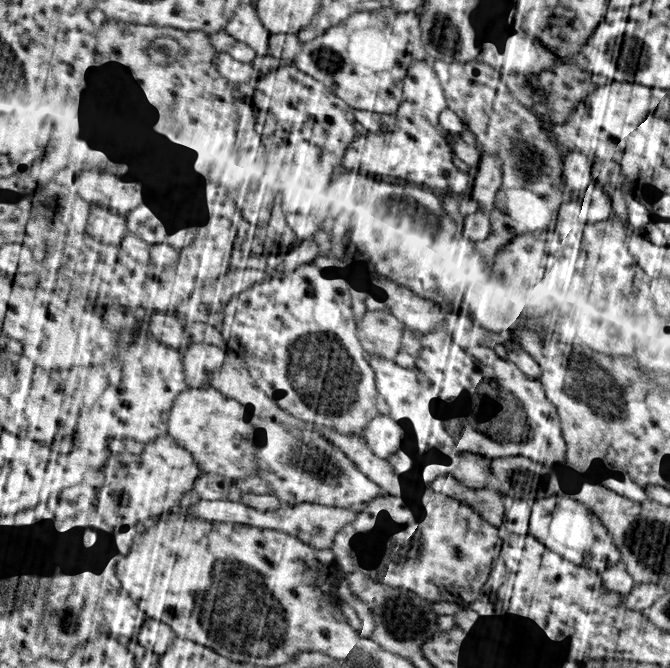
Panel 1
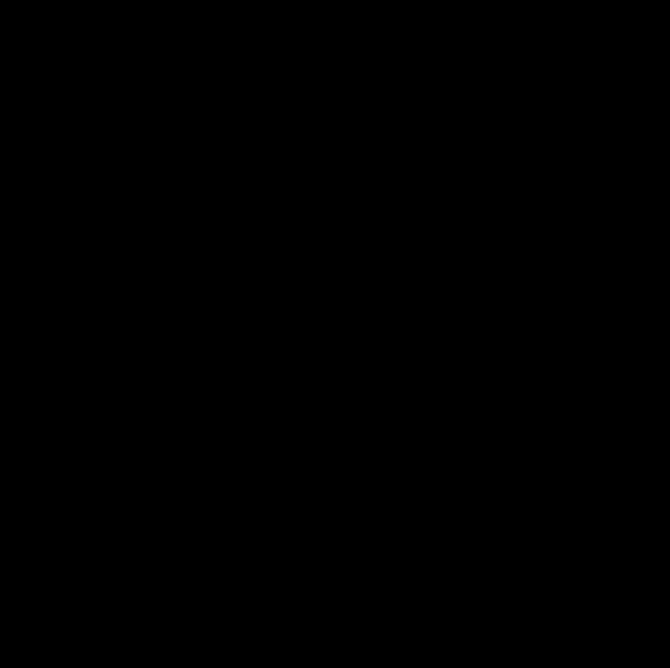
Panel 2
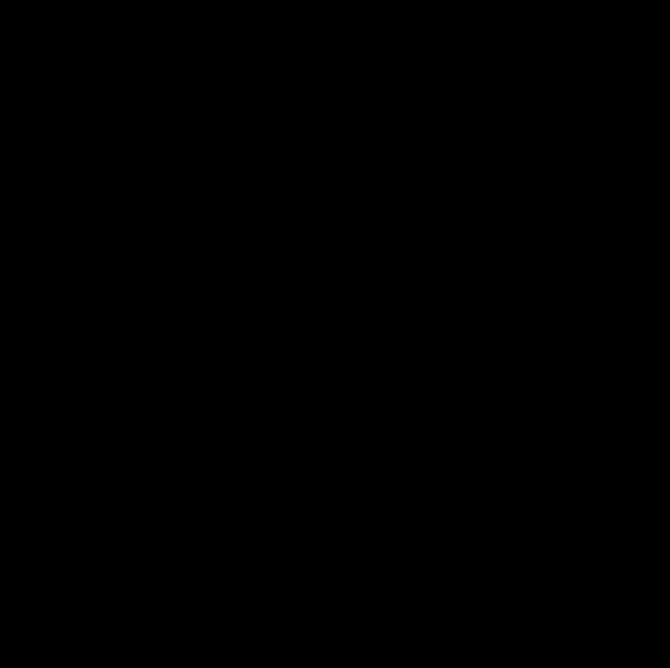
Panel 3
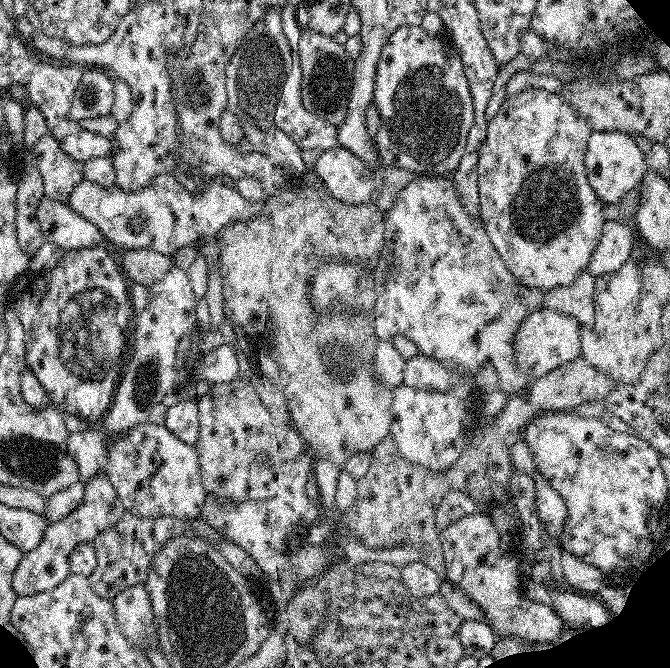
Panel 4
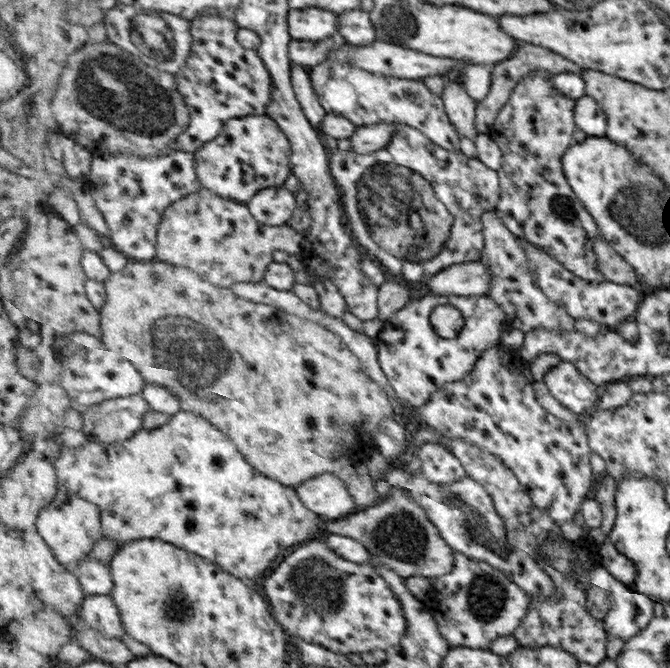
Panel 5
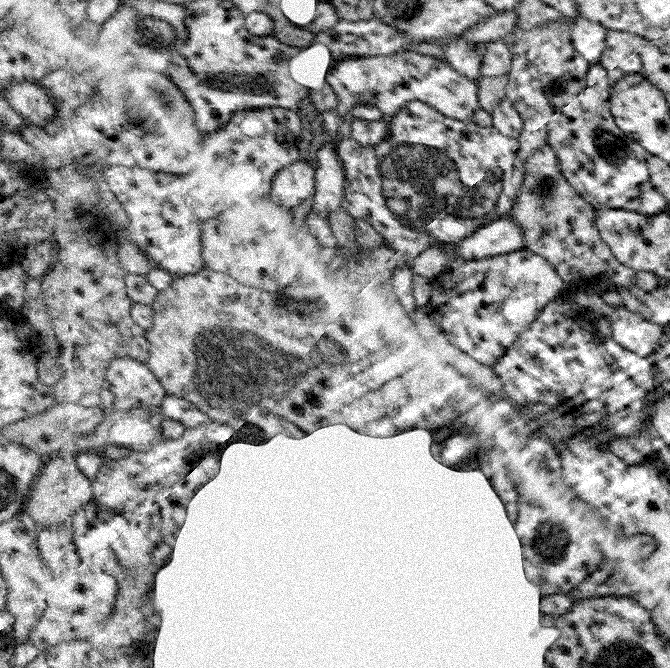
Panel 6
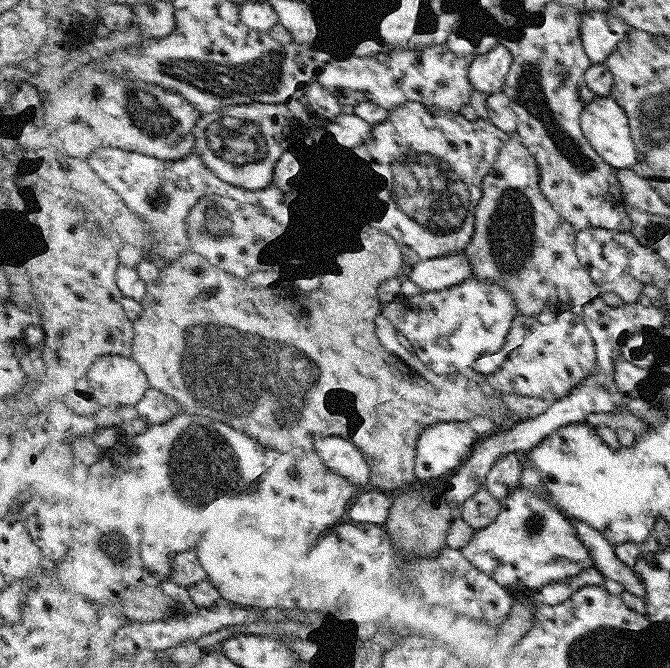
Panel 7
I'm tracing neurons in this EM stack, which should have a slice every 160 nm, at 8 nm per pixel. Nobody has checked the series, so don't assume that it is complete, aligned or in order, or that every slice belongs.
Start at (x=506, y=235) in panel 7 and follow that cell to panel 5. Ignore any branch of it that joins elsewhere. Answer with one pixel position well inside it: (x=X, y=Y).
(x=514, y=286)

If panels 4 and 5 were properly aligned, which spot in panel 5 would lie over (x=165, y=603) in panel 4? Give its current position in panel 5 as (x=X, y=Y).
(x=155, y=71)

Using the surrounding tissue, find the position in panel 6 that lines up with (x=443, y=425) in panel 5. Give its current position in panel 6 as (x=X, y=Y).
(x=507, y=376)

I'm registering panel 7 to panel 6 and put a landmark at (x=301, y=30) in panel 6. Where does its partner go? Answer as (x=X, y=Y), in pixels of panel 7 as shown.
(x=299, y=28)

